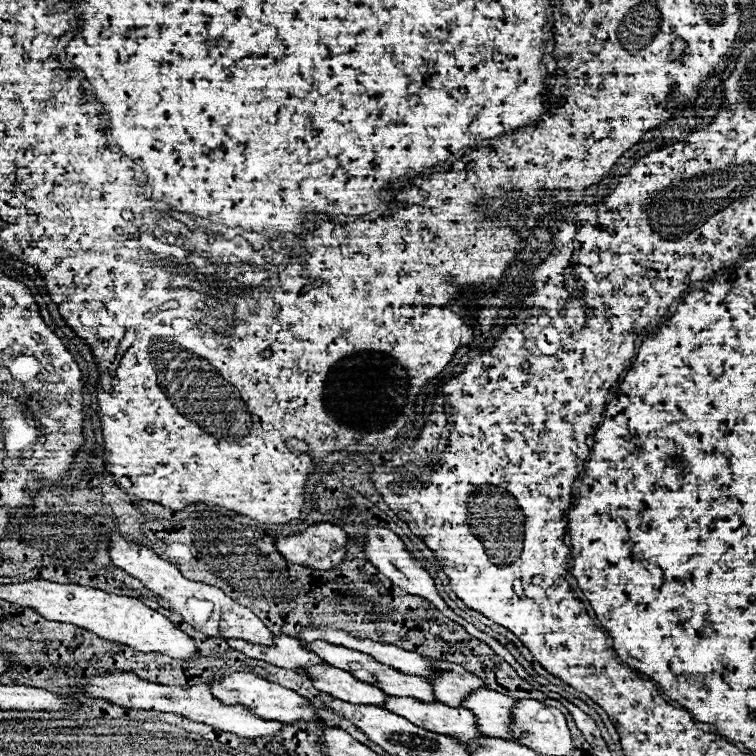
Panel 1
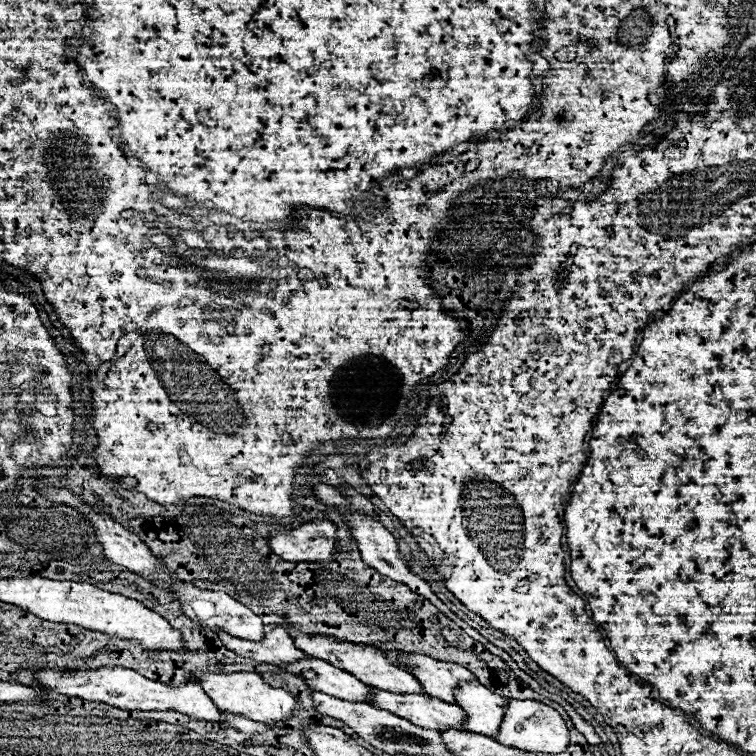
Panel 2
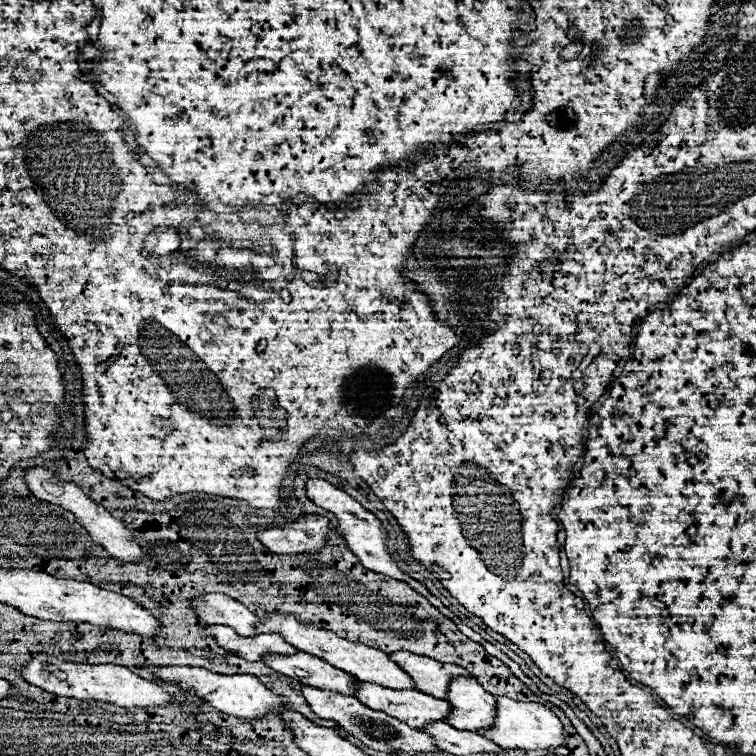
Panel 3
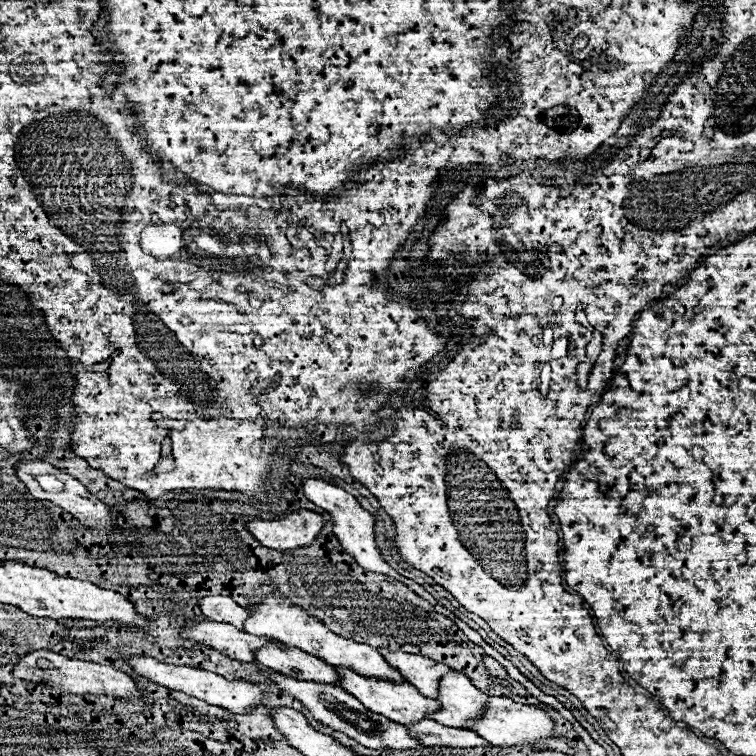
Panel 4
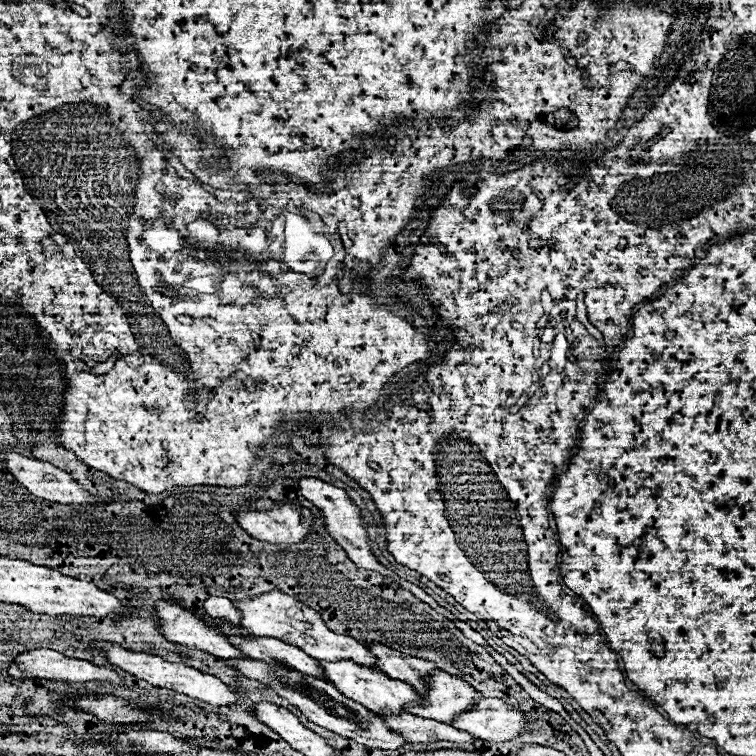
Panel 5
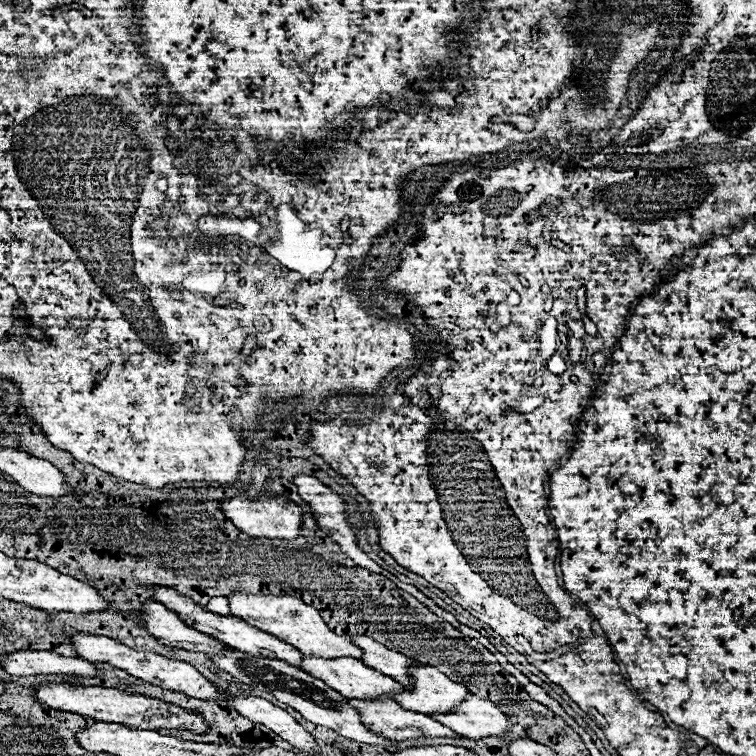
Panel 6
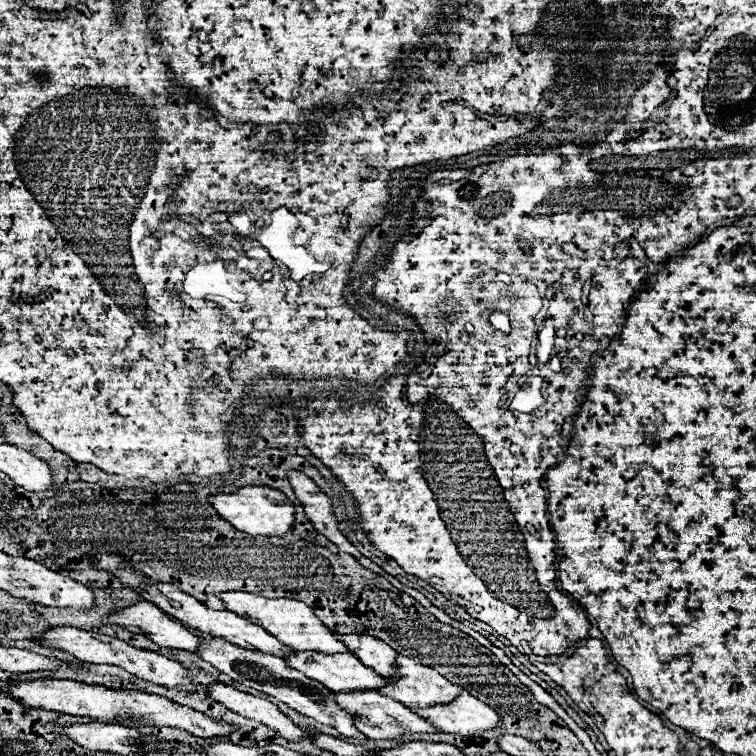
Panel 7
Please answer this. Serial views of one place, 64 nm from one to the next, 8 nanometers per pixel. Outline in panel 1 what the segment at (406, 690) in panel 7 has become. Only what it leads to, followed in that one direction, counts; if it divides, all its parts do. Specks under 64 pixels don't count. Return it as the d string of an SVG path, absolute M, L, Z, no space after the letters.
M476 690L464 700L464 708L472 710L478 718L478 730L482 734L512 740L512 708L516 706L516 698L492 692L492 690Z

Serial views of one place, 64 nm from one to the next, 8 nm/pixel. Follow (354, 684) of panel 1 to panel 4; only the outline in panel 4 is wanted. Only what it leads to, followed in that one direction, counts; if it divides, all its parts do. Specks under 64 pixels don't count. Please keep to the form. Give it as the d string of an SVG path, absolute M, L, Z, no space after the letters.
M264 646L264 650L256 652L256 660L266 668L296 680L340 686L340 674L334 666L292 646Z

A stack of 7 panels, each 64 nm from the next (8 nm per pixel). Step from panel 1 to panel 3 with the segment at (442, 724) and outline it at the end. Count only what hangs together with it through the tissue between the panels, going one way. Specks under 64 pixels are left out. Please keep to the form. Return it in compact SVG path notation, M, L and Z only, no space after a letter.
M360 682L356 696L366 706L372 706L372 710L384 710L386 714L392 714L392 718L400 718L416 728L442 722L452 712L452 706L446 700L432 698L420 690L392 690L372 682Z

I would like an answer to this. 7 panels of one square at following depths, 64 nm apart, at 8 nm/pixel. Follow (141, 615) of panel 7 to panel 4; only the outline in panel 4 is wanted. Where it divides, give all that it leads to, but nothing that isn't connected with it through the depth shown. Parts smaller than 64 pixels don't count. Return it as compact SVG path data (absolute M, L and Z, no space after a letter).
M194 622L184 628L184 638L190 638L194 642L204 642L222 654L240 660L240 662L252 662L256 660L256 650L262 646L268 646L272 642L278 642L274 638L258 638L248 632L236 630L234 626L222 624L222 622Z

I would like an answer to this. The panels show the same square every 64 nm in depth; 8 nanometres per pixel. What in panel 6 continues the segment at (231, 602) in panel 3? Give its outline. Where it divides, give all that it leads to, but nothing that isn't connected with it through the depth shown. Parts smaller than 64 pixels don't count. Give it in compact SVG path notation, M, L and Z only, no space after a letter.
M216 596L208 602L206 610L214 612L214 614L230 614L230 608L228 608L228 598L226 596Z

